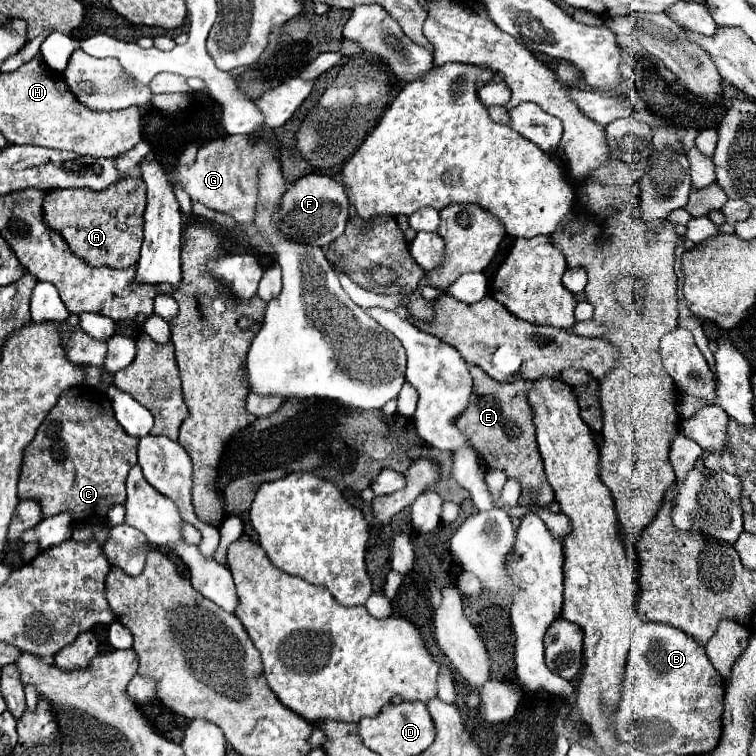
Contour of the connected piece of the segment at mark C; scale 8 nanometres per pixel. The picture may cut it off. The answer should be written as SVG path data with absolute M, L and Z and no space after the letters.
M80 385L64 391L52 411L46 415L38 427L36 437L24 449L20 479L18 479L18 497L34 499L42 507L42 519L52 517L54 513L70 513L72 519L84 521L88 525L98 525L108 519L108 511L114 505L126 501L126 475L136 465L136 447L138 439L130 437L122 425L116 421L110 399L104 391Z

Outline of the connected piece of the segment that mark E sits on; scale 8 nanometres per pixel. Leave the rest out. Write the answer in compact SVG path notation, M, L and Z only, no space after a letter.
M470 367L470 373L474 377L474 393L470 397L468 409L456 421L458 427L468 435L470 443L478 449L488 467L502 469L508 477L516 477L522 485L522 491L538 491L538 505L550 505L554 493L546 479L544 463L536 445L532 405L528 401L528 393L534 387L532 381L500 383L478 367Z

